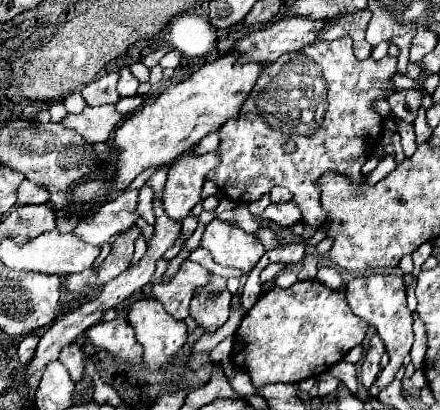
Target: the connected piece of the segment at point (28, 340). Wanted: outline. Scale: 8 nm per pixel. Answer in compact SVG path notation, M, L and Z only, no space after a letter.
M27 335L27 337L23 337L23 341L19 343L19 355L21 355L21 365L23 365L23 367L31 361L37 343L39 343L39 335Z

